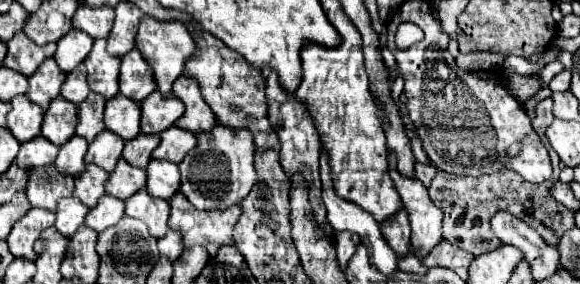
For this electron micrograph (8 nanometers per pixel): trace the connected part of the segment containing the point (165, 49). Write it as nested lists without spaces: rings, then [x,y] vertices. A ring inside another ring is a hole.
[[[145,16],[141,20],[139,34],[137,34],[135,42],[137,42],[137,50],[145,56],[145,62],[153,68],[153,78],[155,78],[157,90],[161,92],[161,96],[171,96],[173,82],[183,74],[189,58],[193,58],[197,54],[197,46],[193,42],[193,38],[189,36],[185,24],[181,24],[181,22],[157,22],[157,20]]]

